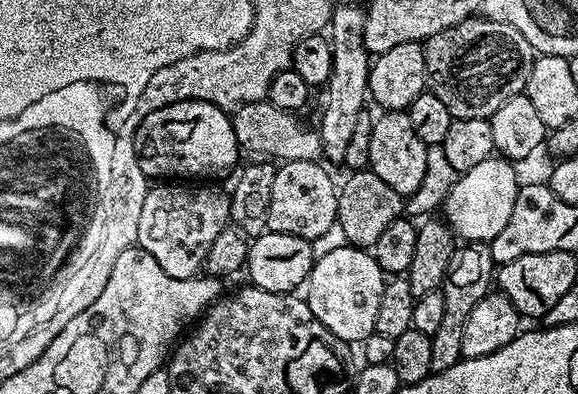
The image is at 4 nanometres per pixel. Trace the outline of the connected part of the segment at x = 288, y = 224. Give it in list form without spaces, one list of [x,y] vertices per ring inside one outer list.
[[[284,161],[271,185],[271,206],[267,210],[267,229],[279,234],[295,234],[310,242],[334,231],[337,223],[338,185],[325,173],[324,163]]]

